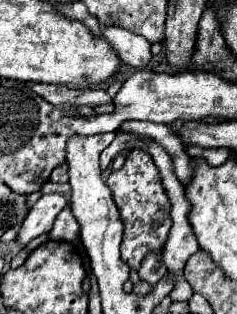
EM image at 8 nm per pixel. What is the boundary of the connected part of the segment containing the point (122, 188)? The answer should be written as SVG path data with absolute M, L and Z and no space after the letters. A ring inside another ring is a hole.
M133 149L133 151L129 151L125 165L119 171L113 171L109 175L107 187L113 193L113 199L119 207L119 213L121 213L121 219L125 225L123 243L121 243L121 259L131 269L139 269L139 265L147 253L157 251L165 245L169 229L171 229L171 217L169 217L171 203L165 193L159 169L153 163L149 153L145 153L141 149Z

